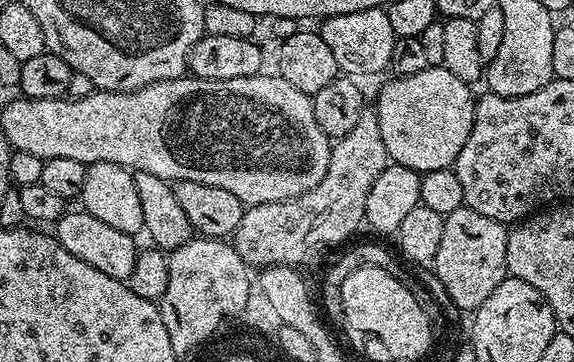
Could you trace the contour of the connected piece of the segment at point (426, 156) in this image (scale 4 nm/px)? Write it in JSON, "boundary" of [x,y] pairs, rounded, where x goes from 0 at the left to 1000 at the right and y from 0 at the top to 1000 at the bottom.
{"boundary":[[[744,185],[721,213],[683,213],[662,251],[652,304],[678,442],[728,475],[777,467],[794,448],[826,345],[831,265],[775,185]]]}

